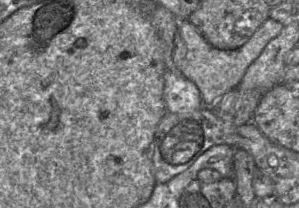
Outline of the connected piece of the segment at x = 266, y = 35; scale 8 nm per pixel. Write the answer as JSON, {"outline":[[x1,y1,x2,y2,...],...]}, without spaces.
{"outline":[[268,18,243,46,234,50,222,50,208,43,189,20,182,21,180,33,187,49,183,76,196,84,203,106,211,107,225,93,237,88,247,68,259,57,265,46,280,34,283,27,280,22]]}

